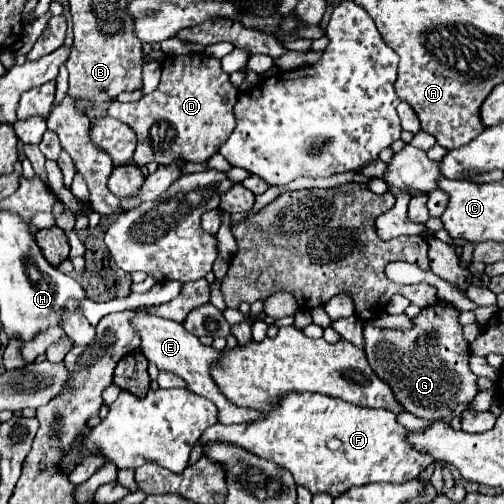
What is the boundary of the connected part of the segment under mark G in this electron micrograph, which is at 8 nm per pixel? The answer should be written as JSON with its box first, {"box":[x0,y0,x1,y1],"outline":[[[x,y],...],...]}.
{"box":[363,303,479,421],"outline":[[[437,303],[437,305],[423,309],[421,315],[417,315],[413,319],[415,327],[409,331],[379,329],[373,323],[363,325],[365,353],[367,353],[369,365],[393,389],[397,403],[405,411],[409,411],[421,419],[427,419],[427,421],[445,419],[447,415],[451,415],[455,411],[457,405],[461,405],[461,403],[469,405],[475,399],[475,395],[479,393],[477,377],[469,369],[469,343],[465,343],[465,339],[463,339],[463,333],[461,333],[463,327],[459,325],[457,315],[459,315],[459,309],[455,309],[453,305]]]}

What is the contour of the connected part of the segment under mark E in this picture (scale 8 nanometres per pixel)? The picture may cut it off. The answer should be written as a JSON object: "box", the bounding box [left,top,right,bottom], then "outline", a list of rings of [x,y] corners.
{"box":[131,307,259,425],"outline":[[[137,307],[135,317],[131,319],[131,325],[133,325],[135,333],[141,337],[141,351],[147,357],[147,361],[157,365],[159,371],[167,371],[167,373],[173,373],[173,375],[181,377],[187,383],[189,391],[193,391],[197,395],[203,395],[205,399],[213,401],[219,409],[219,423],[231,425],[231,423],[247,423],[247,421],[259,419],[259,413],[255,409],[231,405],[221,395],[221,391],[217,391],[217,385],[213,385],[211,375],[209,375],[209,365],[219,357],[219,351],[215,351],[213,347],[205,347],[197,337],[187,333],[181,323],[167,321],[163,317],[151,315],[147,311],[147,307]]]}

